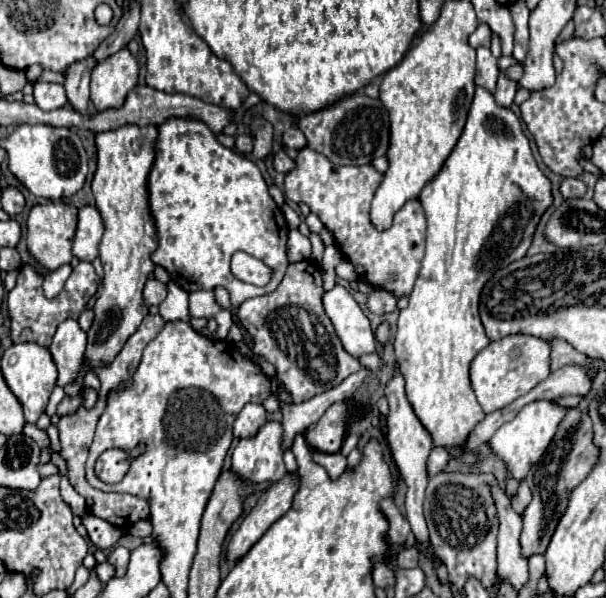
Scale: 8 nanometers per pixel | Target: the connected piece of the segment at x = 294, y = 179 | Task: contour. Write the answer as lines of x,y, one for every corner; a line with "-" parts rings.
306,147
296,157
296,167
286,173
286,189
284,195
292,199
294,203
306,203
314,215
320,217
324,227
334,235
336,247
342,251
344,259
354,263
356,275
360,281
370,283
372,287
380,287
390,291
396,299
408,297
414,289
416,277
420,273
420,261
424,257
424,239
426,239
426,219
424,209
418,199
410,199
396,215
390,229
376,229
370,221
370,201
376,193
376,189
382,183
382,173
378,173
372,165
356,167
356,165
334,165
330,159
326,159
322,153

